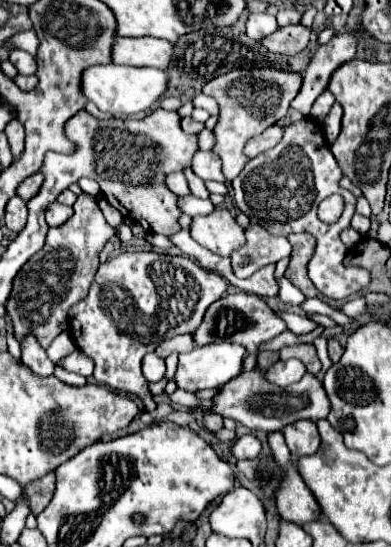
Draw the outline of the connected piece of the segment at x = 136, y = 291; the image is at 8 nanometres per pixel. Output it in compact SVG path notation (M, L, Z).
M121 252L99 266L89 294L69 312L69 330L79 350L95 362L93 376L99 384L137 396L145 410L153 412L155 400L149 392L149 382L141 374L141 358L149 352L155 352L159 342L171 340L179 334L191 334L201 324L205 310L217 302L227 292L227 288L229 282L225 278L221 278L217 272L201 268L187 256L159 252Z

